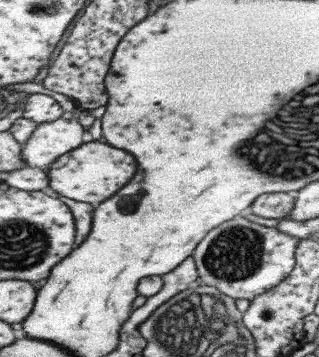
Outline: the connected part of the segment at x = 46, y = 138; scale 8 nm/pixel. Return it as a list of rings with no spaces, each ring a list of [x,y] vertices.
[[[77,116],[45,122],[24,146],[25,162],[27,166],[47,168],[64,154],[83,146],[85,135],[84,124]]]

